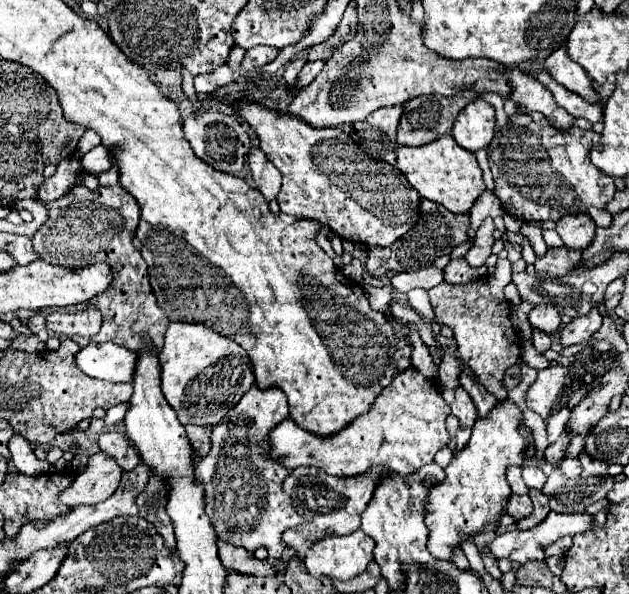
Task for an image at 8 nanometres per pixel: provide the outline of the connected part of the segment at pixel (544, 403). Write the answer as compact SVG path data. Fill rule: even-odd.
M552 365L544 371L538 371L538 379L528 389L526 405L536 411L544 421L550 419L554 407L564 405L566 399L562 399L562 387L568 387L572 383L572 377L568 373L570 371L566 371L566 367Z

